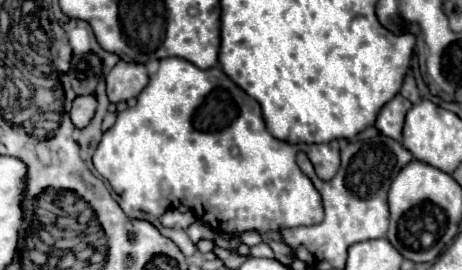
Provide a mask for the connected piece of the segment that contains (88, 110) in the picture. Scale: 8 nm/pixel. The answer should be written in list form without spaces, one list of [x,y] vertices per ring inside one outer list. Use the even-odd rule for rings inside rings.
[[[76,96],[70,110],[70,120],[76,128],[86,128],[96,112],[96,98],[94,96]]]

